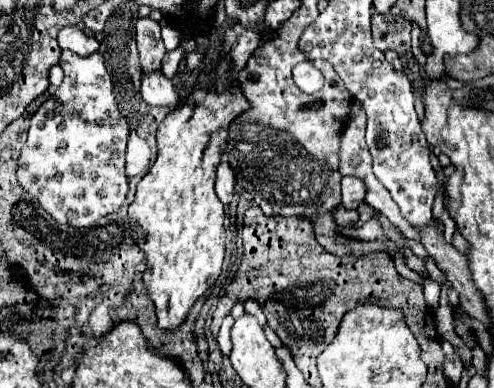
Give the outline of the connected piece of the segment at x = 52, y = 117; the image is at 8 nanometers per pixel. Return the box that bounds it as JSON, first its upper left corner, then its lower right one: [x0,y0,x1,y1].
[16,51,130,227]

